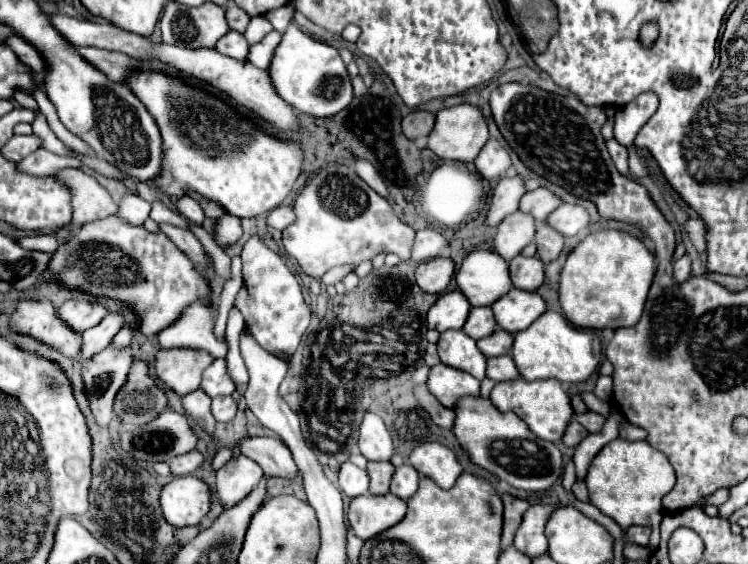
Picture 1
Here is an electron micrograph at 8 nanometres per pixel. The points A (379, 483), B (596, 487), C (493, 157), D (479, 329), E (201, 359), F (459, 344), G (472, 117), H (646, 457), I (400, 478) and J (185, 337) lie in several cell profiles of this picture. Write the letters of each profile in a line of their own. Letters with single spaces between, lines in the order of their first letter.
A
B H
C
D
E
F
G
I
J

